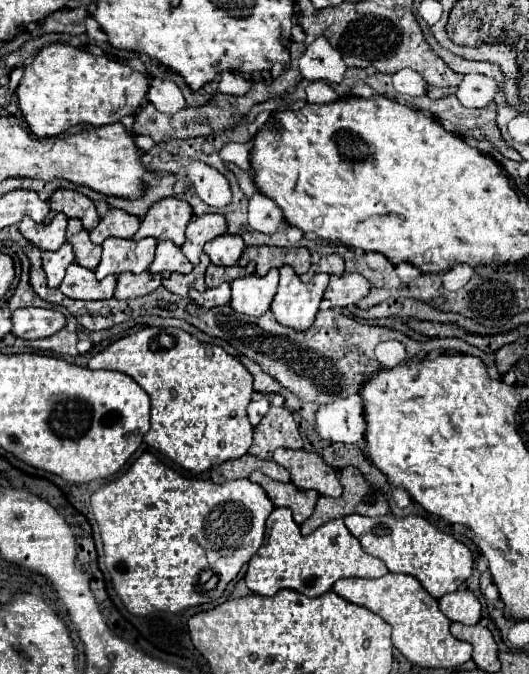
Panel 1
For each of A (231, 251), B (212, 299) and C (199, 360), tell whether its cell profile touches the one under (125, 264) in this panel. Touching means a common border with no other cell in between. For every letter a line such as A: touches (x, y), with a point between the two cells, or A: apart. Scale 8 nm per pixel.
A: apart
B: apart
C: apart

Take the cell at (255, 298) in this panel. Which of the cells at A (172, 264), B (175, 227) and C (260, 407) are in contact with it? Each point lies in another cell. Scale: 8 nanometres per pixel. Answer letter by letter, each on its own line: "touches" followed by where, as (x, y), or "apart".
A: apart
B: apart
C: apart

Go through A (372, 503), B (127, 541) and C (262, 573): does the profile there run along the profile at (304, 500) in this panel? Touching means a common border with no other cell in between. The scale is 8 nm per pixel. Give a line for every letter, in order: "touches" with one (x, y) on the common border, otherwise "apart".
A: touches (311, 513)
B: touches (263, 490)
C: touches (291, 512)

